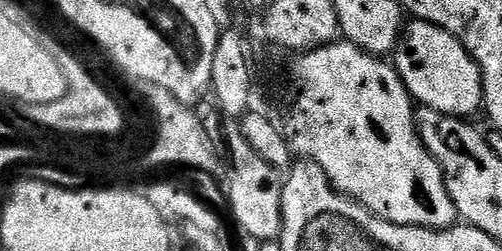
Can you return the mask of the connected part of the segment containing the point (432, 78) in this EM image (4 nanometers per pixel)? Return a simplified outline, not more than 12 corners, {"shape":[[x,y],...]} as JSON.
{"shape":[[411,18],[392,66],[415,104],[459,117],[482,74],[452,33]]}

